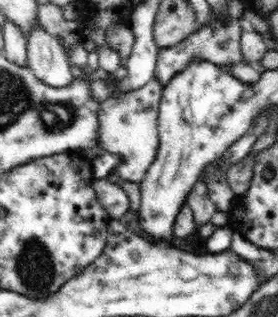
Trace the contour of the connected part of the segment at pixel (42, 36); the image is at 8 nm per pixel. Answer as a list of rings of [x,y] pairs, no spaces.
[[[39,21],[27,35],[26,66],[52,87],[66,87],[74,77],[64,46],[58,38],[48,34]]]

